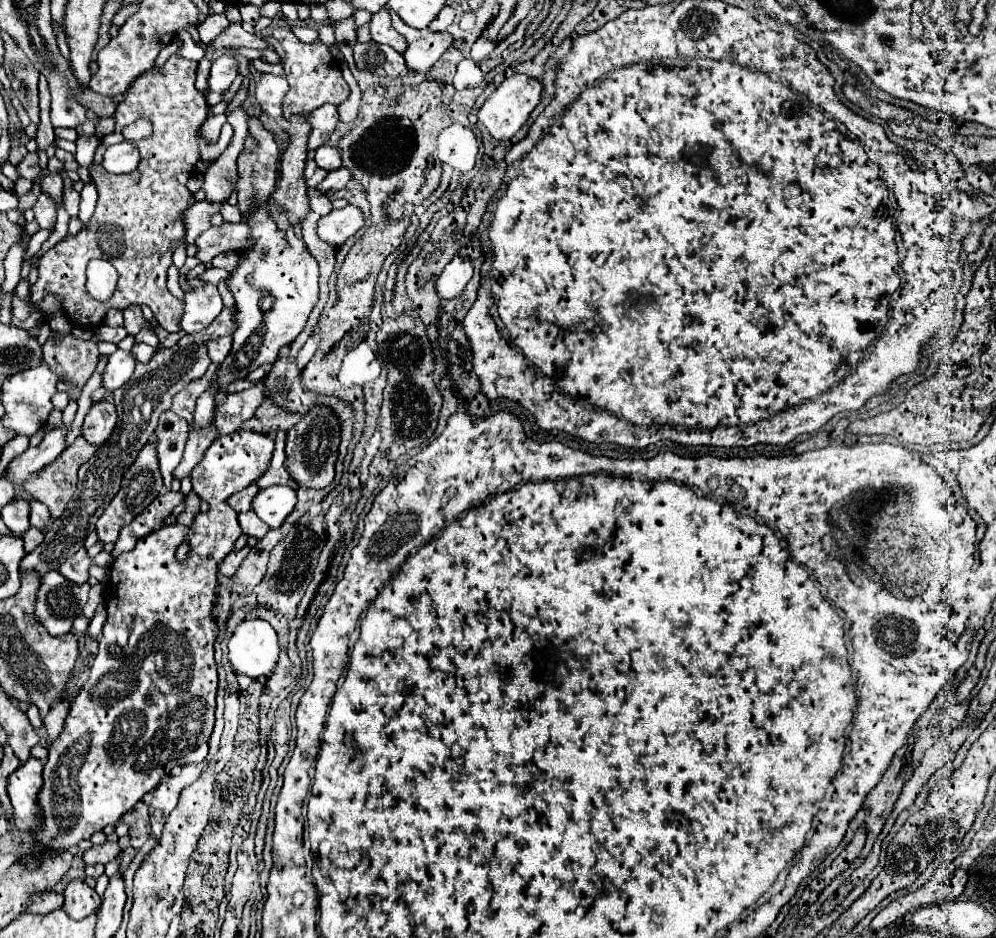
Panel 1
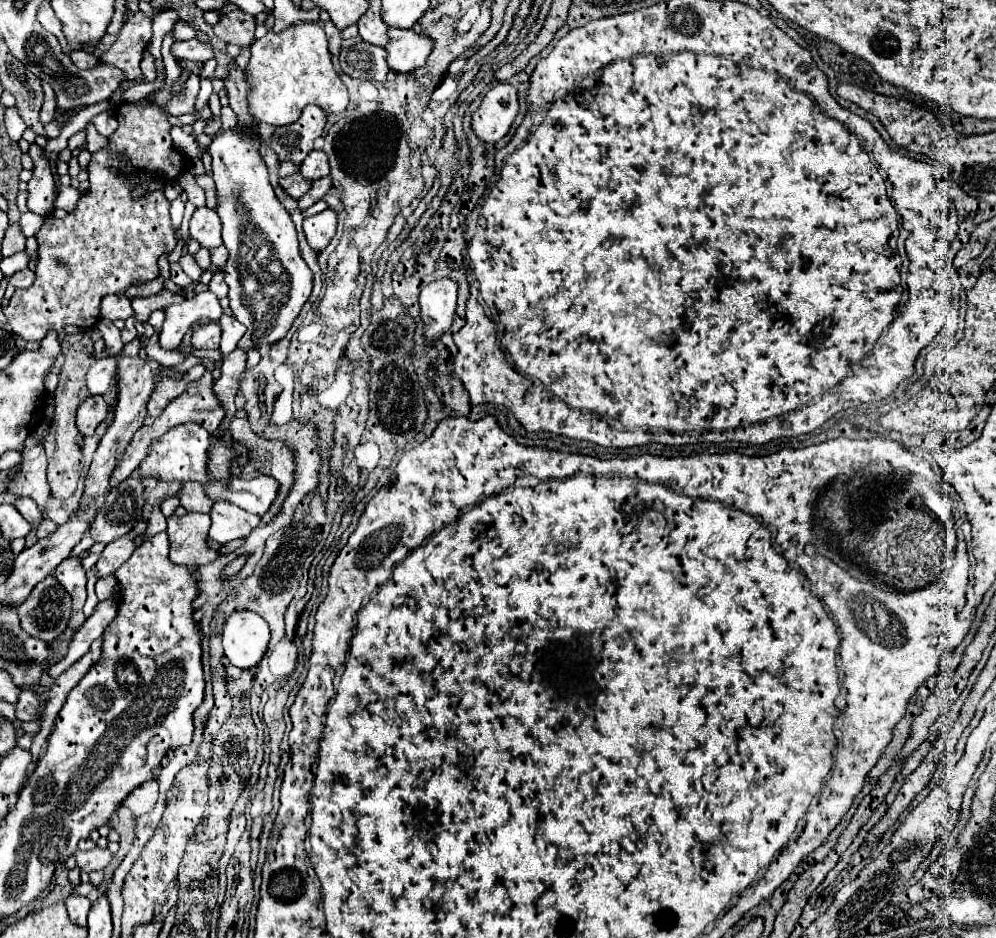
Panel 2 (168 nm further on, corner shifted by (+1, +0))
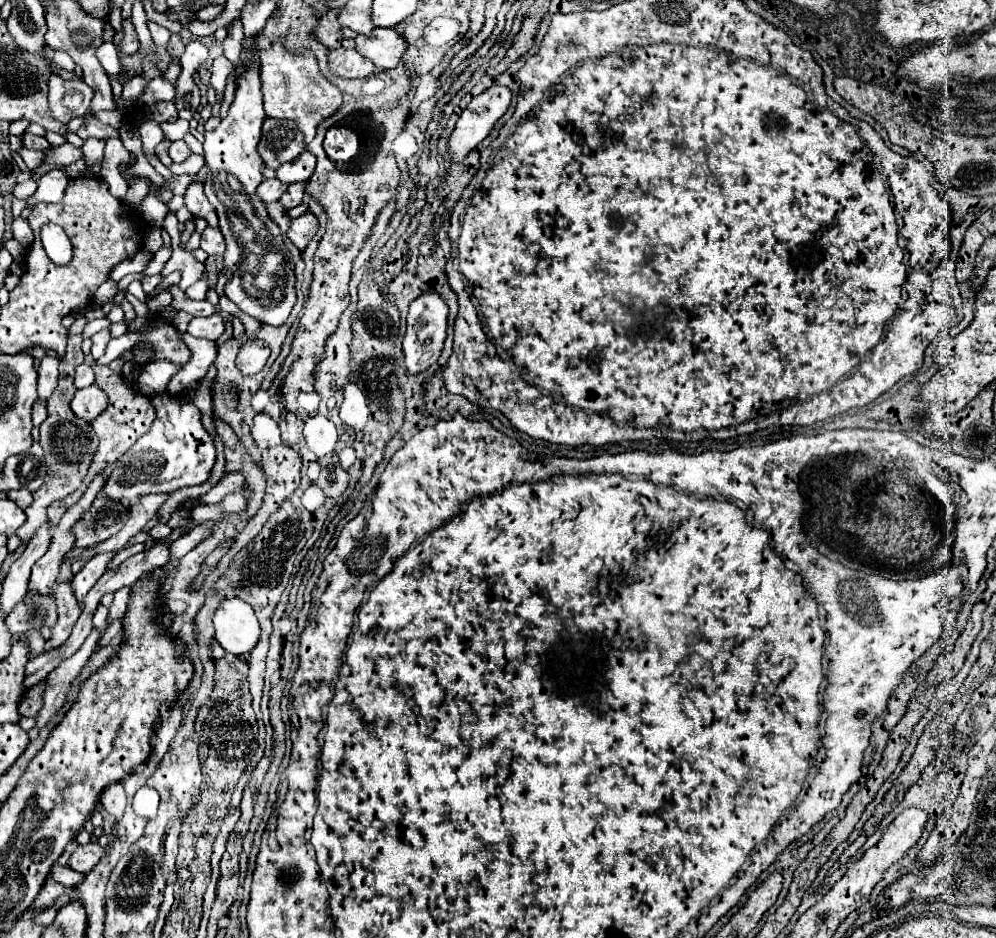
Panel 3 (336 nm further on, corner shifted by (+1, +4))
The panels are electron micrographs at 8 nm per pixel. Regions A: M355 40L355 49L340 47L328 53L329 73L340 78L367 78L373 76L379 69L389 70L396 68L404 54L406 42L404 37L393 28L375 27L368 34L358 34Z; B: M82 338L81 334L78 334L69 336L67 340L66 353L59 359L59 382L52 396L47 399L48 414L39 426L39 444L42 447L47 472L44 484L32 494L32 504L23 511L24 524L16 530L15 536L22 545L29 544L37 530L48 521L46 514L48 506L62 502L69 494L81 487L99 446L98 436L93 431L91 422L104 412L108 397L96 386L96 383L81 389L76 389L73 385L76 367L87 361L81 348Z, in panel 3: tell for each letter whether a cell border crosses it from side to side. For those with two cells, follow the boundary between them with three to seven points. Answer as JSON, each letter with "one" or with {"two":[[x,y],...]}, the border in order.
{"A":{"two":[[355,49],[366,58],[378,69]]},"B":{"two":[[76,389],[69,406],[78,417],[82,417],[90,423]]}}

